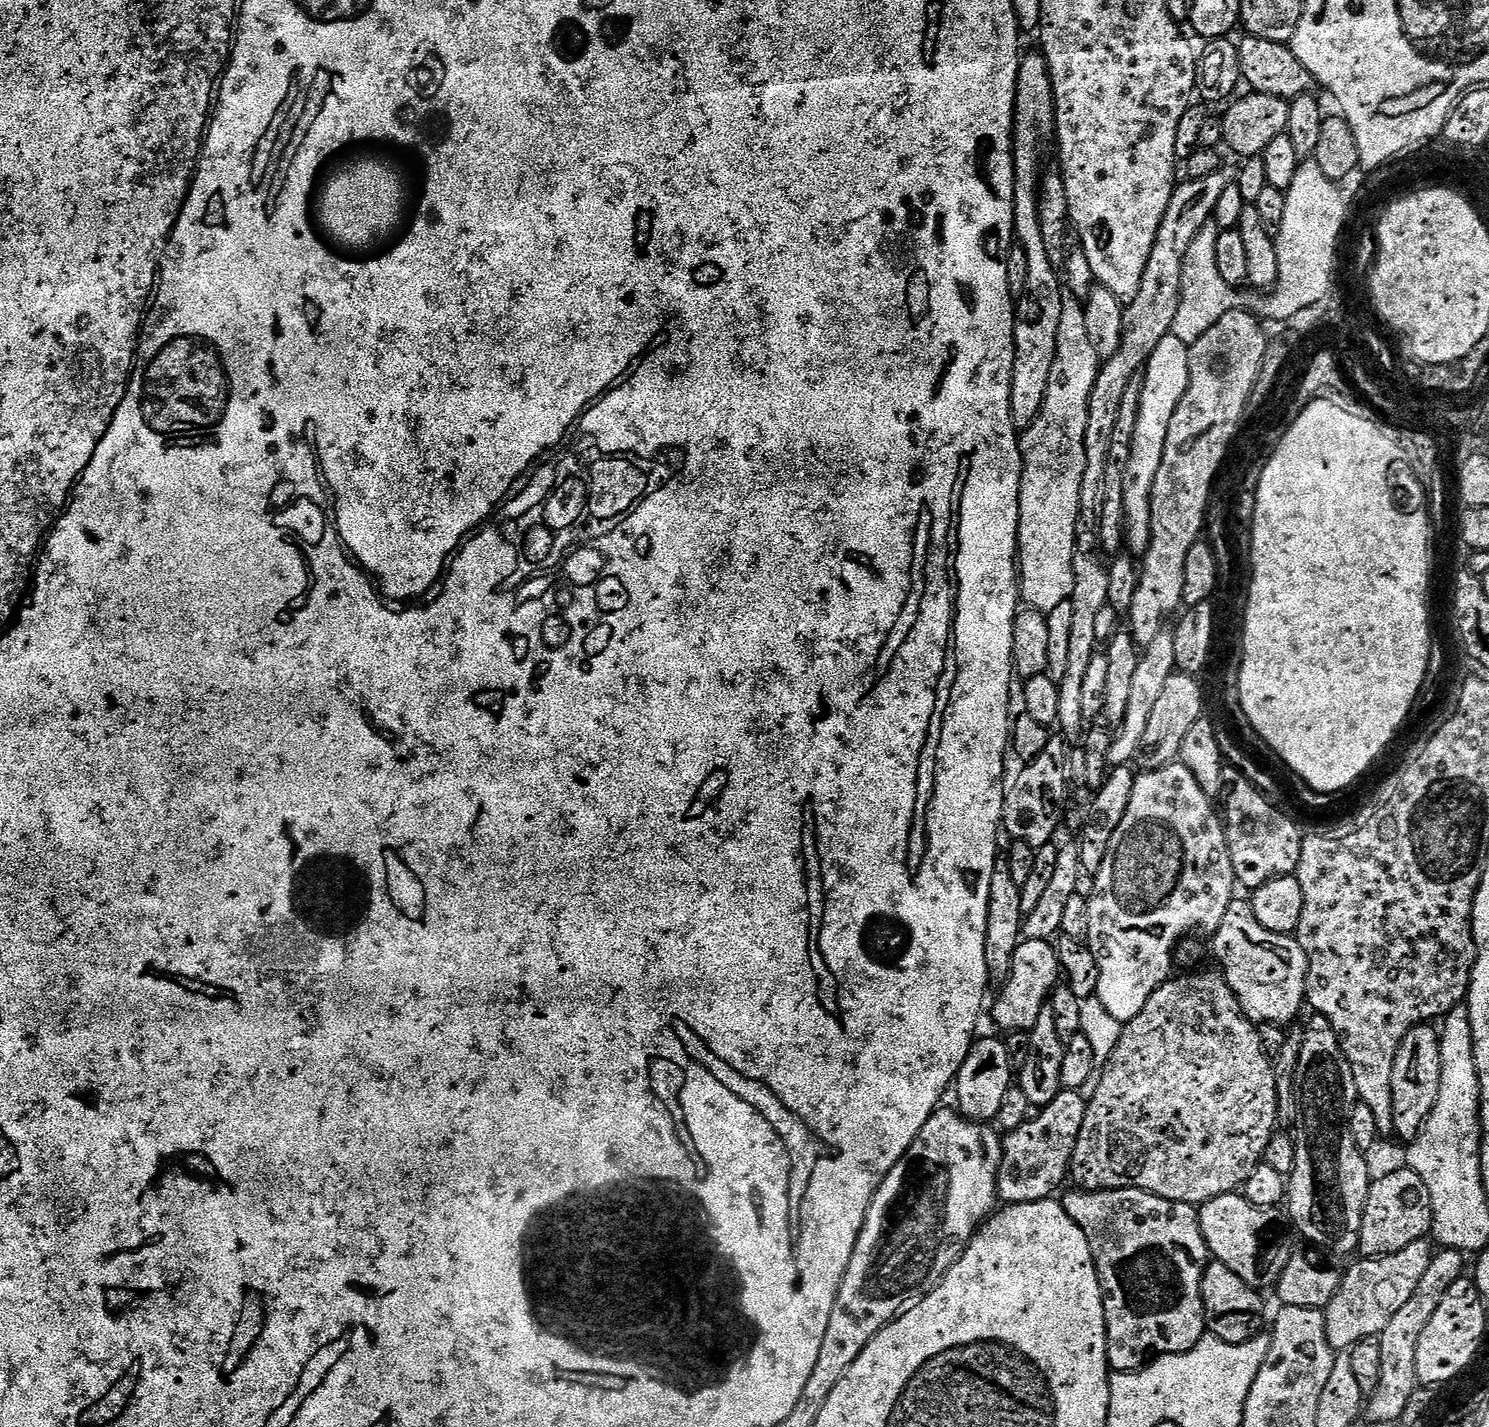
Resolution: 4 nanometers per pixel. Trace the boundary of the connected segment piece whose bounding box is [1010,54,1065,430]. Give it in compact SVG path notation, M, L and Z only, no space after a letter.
M1043 55L1028 56L1019 61L1015 69L1015 107L1012 110L1012 166L1013 166L1013 222L1015 239L1025 251L1027 269L1029 270L1028 285L1016 304L1016 357L1014 358L1014 374L1010 390L1010 414L1017 430L1028 428L1034 418L1042 410L1042 402L1046 398L1046 390L1050 386L1050 370L1054 370L1054 358L1058 350L1058 326L1062 322L1062 280L1056 277L1058 268L1051 264L1042 242L1042 226L1038 222L1038 202L1036 193L1040 187L1042 167L1040 168L1040 119L1053 111L1052 79L1048 76L1048 61Z

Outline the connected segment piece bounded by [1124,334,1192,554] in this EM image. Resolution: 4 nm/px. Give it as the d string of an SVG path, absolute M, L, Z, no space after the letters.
M1170 334L1158 342L1154 354L1150 354L1148 363L1143 369L1144 385L1142 386L1142 402L1138 410L1138 426L1135 427L1134 442L1131 456L1128 459L1128 473L1124 476L1124 527L1126 529L1126 548L1129 553L1143 554L1152 541L1150 534L1150 506L1152 505L1152 491L1154 478L1158 478L1158 466L1162 466L1162 454L1166 450L1166 434L1170 434L1170 418L1174 418L1174 410L1178 410L1178 402L1188 392L1190 378L1189 345L1182 342L1182 338Z

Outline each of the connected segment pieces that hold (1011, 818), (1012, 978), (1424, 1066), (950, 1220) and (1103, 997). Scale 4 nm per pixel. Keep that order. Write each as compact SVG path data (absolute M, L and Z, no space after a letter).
M1049 739L1046 750L1038 754L1038 758L1027 761L1024 769L1011 780L1004 790L1004 819L1002 828L1005 833L1009 832L1012 840L1026 842L1032 848L1040 848L1044 844L1051 844L1057 838L1056 831L1060 828L1060 819L1064 816L1064 799L1068 796L1068 748L1063 744L1063 739Z
M1021 939L1014 950L1013 962L1004 989L992 1008L992 1020L1003 1030L1029 1030L1035 1026L1038 1014L1049 1003L1053 988L1061 979L1060 959L1056 957L1055 947L1046 940Z
M1431 1023L1415 1024L1402 1038L1398 1054L1394 1058L1394 1122L1392 1131L1398 1137L1401 1136L1404 1142L1411 1142L1416 1139L1424 1129L1424 1124L1430 1118L1434 1110L1434 1102L1438 1102L1438 1086L1442 1082L1442 1054L1440 1053L1440 1032L1432 1029Z
M949 1106L937 1107L932 1113L931 1118L922 1126L922 1130L914 1138L914 1142L906 1150L906 1154L901 1160L888 1171L888 1176L881 1182L880 1188L874 1194L874 1198L868 1207L868 1213L864 1219L862 1230L858 1234L858 1242L854 1246L854 1254L850 1258L850 1266L840 1283L838 1298L834 1302L834 1310L830 1314L830 1326L826 1326L826 1338L822 1338L822 1350L820 1351L820 1361L816 1364L817 1375L836 1372L842 1374L845 1369L850 1367L862 1354L862 1350L868 1343L876 1337L890 1321L895 1320L901 1312L905 1311L913 1302L922 1299L928 1292L933 1292L939 1286L946 1273L956 1265L956 1259L963 1254L972 1237L979 1230L980 1225L992 1215L998 1204L996 1191L996 1179L998 1178L1000 1163L1002 1162L1003 1146L1001 1144L1002 1136L995 1127L989 1126L984 1122L969 1120L968 1117L960 1115L955 1107Z
M1177 762L1162 766L1158 770L1141 771L1134 782L1134 794L1130 794L1130 806L1126 806L1126 818L1122 818L1122 822L1118 822L1118 830L1114 830L1108 843L1106 858L1094 874L1093 880L1096 881L1093 882L1092 892L1090 891L1088 896L1090 926L1086 943L1098 962L1098 990L1095 995L1102 1002L1102 1006L1106 1006L1106 1011L1114 1018L1118 1018L1120 1024L1125 1025L1128 1021L1138 1018L1138 1014L1142 1014L1142 1006L1146 1006L1146 1002L1150 1002L1154 990L1158 990L1161 984L1169 979L1170 973L1173 971L1171 968L1172 964L1174 965L1174 953L1182 937L1187 933L1184 931L1191 924L1196 924L1200 920L1202 931L1208 932L1207 934L1215 934L1218 926L1222 926L1222 918L1226 918L1226 910L1237 895L1238 881L1234 874L1234 866L1230 862L1230 850L1224 833L1224 821L1218 808L1212 804L1215 804L1213 797L1208 796L1206 790L1202 790L1202 786L1198 784L1198 778L1194 778L1194 774L1185 764Z

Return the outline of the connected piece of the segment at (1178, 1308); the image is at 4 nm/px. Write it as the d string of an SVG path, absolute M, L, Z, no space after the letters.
M1141 1188L1071 1191L1062 1196L1062 1203L1066 1214L1070 1214L1082 1234L1086 1234L1086 1242L1090 1242L1090 1254L1104 1295L1109 1369L1112 1372L1136 1372L1153 1354L1191 1350L1206 1335L1202 1278L1210 1263L1210 1253L1202 1234L1199 1211L1186 1202L1174 1202Z

